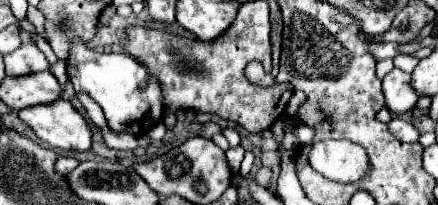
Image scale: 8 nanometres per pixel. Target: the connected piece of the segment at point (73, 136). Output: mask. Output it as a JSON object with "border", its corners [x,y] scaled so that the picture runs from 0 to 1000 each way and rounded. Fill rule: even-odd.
{"border":[[[142,483],[119,522],[64,522],[46,541],[46,571],[110,717],[142,737],[210,727],[210,610],[160,493]]]}

